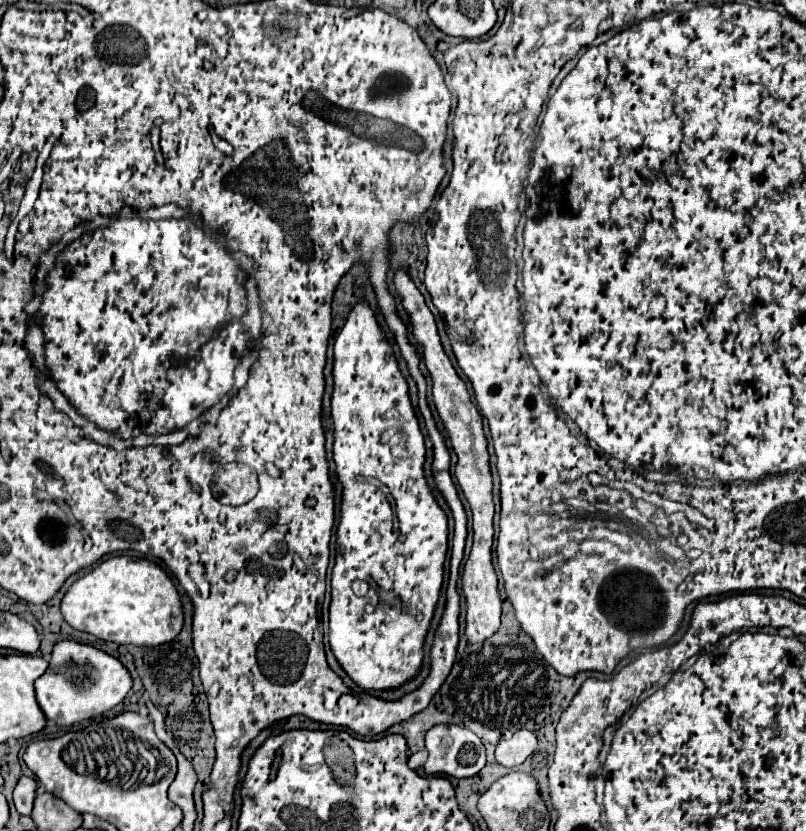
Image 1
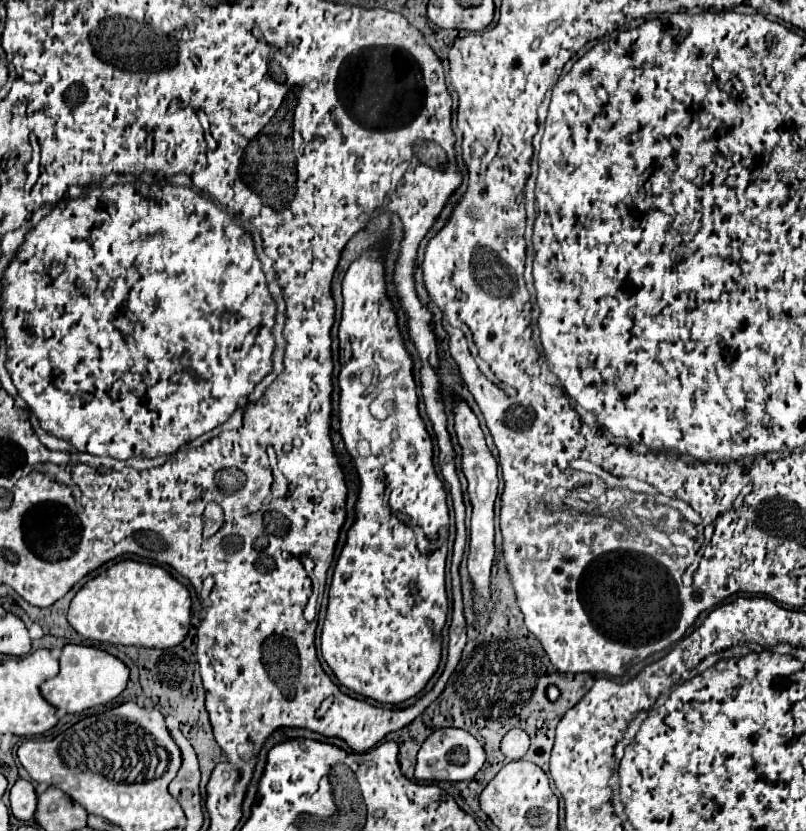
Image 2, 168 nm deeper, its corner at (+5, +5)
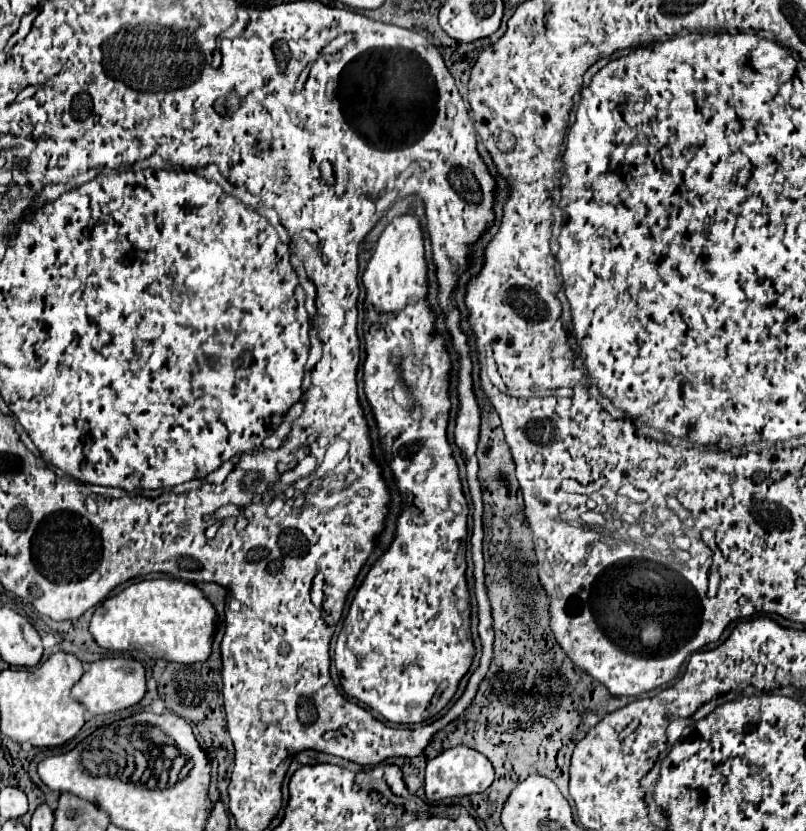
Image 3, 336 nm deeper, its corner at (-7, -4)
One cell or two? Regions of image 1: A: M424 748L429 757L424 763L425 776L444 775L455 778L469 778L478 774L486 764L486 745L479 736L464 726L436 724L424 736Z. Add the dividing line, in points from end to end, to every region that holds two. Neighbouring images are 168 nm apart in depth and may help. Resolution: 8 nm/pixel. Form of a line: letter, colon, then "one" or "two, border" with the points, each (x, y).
A: one

